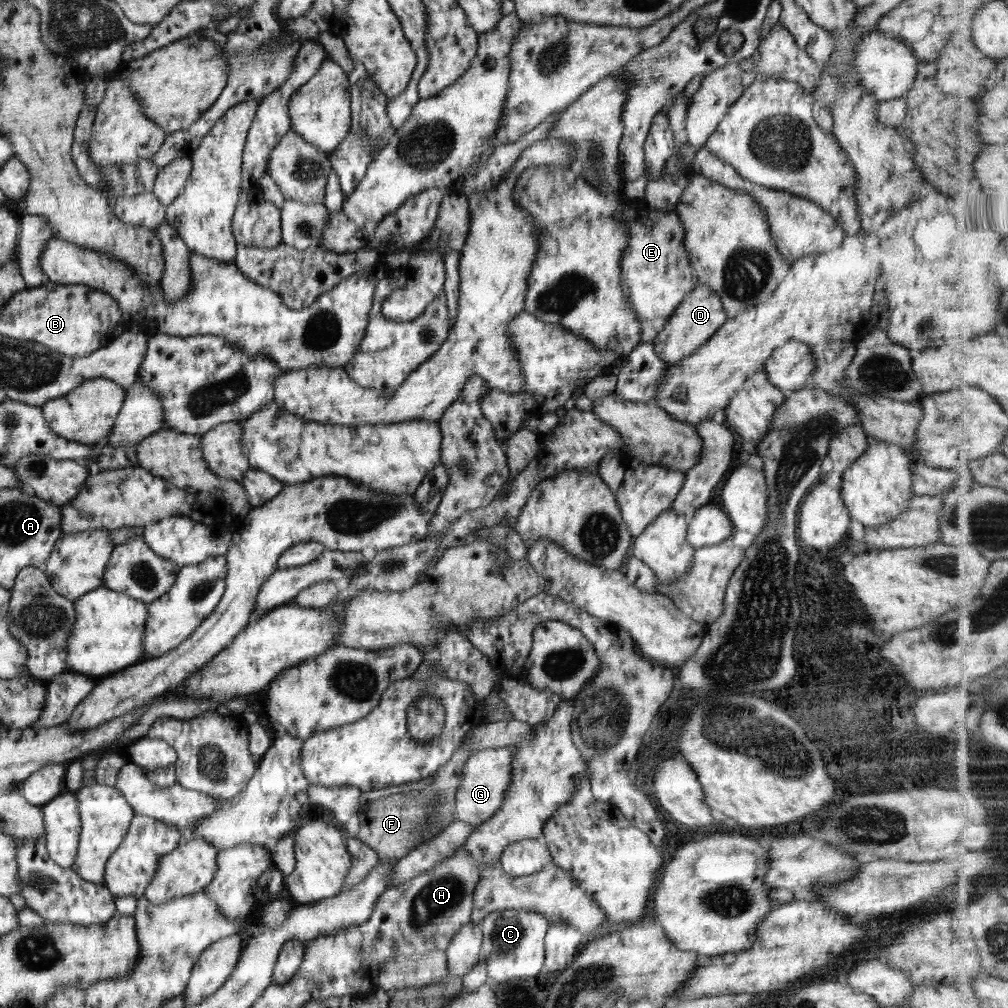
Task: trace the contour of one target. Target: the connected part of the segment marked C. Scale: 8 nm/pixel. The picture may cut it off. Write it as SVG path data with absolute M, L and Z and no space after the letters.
M505 909L488 912L480 921L480 958L486 966L486 978L495 991L498 984L512 979L527 980L535 976L544 961L544 936L549 920L541 913L525 909Z

